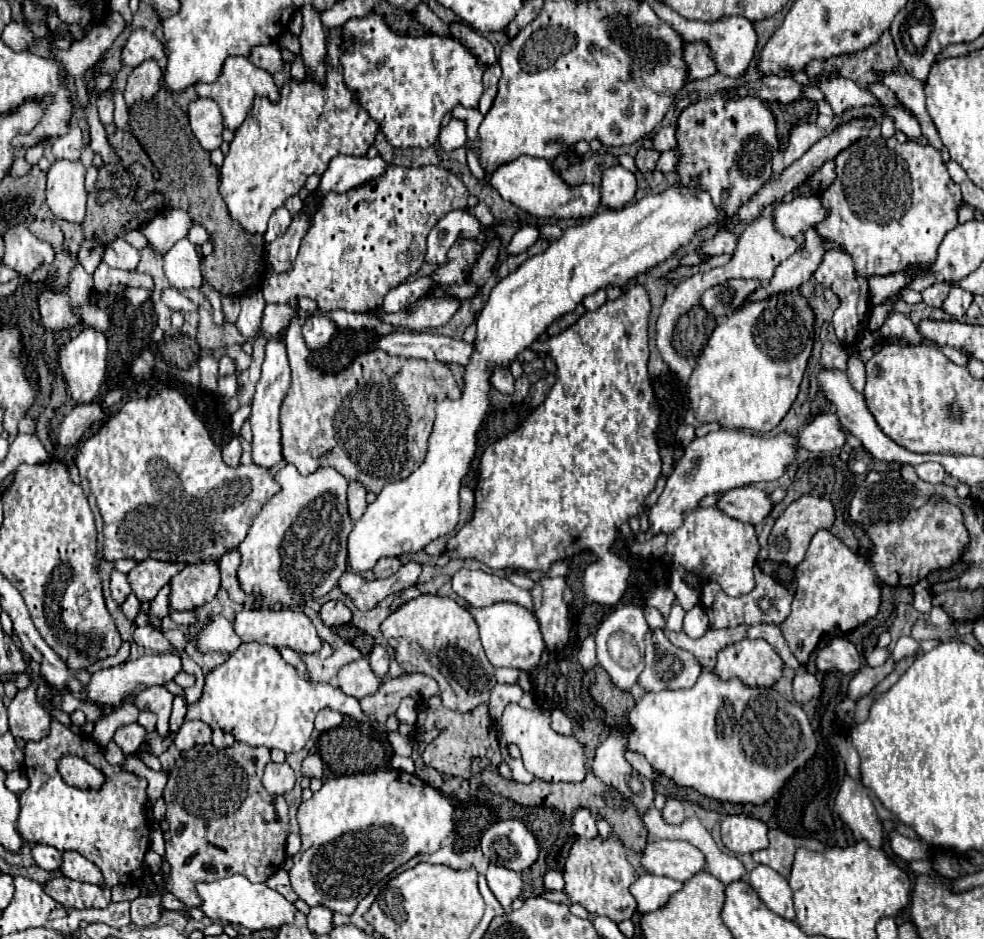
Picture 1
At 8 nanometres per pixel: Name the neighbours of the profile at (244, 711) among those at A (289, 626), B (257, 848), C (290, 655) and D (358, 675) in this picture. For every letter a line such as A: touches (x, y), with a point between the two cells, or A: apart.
A: touches (262, 643)
B: touches (253, 745)
C: touches (291, 664)
D: touches (346, 693)

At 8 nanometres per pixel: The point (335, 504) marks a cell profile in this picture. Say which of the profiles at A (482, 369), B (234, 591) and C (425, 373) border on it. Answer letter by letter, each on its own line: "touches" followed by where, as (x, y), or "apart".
A: touches (347, 543)
B: touches (238, 580)
C: touches (318, 469)

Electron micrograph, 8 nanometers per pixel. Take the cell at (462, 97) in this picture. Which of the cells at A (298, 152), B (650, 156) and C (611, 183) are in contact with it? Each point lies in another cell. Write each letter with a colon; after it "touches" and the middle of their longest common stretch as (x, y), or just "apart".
A: touches (355, 91)
B: apart
C: apart

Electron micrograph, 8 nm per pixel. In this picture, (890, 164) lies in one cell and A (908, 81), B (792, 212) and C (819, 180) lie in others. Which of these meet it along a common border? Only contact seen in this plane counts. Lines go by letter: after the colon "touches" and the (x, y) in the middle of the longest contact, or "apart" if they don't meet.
A: touches (938, 151)
B: touches (826, 207)
C: touches (834, 178)

